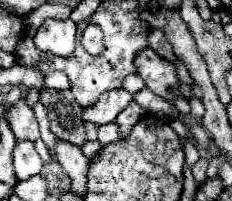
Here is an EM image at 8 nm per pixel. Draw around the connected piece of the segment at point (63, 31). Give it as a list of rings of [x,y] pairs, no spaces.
[[[47,19],[35,33],[33,41],[39,51],[53,53],[59,57],[67,57],[75,49],[75,33],[77,25],[71,19]]]

